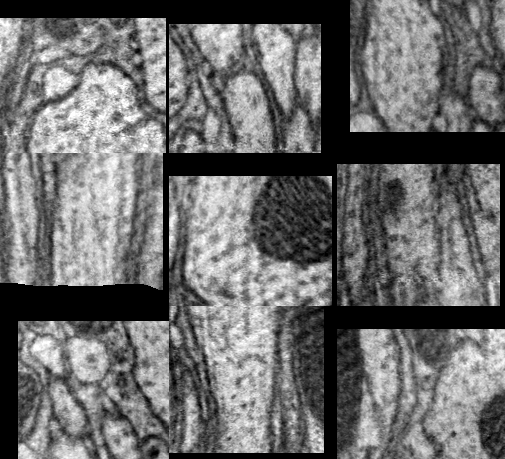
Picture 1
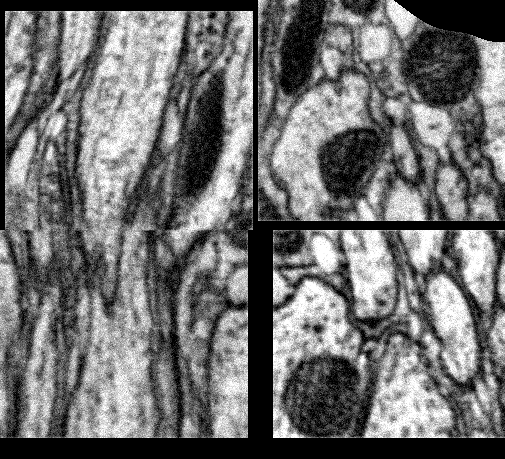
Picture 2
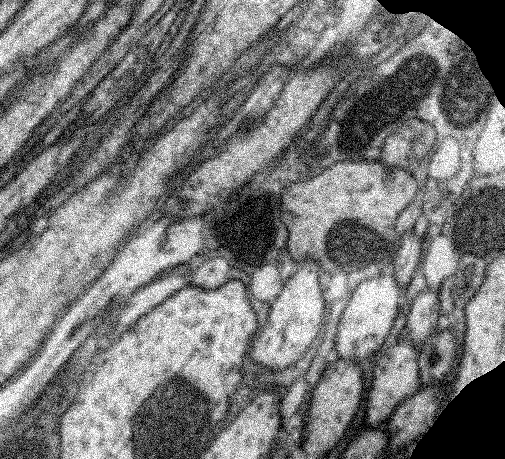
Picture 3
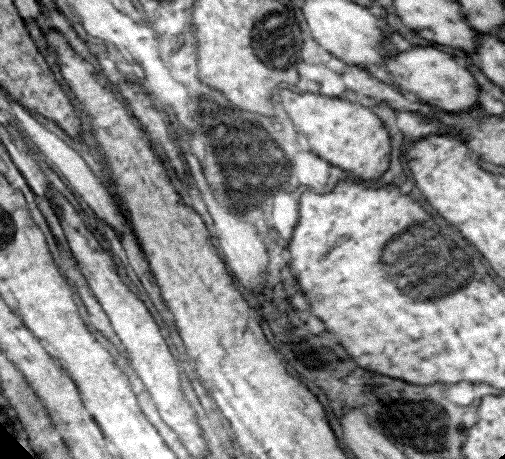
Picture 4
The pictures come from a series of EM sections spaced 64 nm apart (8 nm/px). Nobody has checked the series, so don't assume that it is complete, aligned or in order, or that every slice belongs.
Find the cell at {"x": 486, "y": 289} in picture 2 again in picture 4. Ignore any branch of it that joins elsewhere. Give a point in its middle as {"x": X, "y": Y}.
{"x": 438, "y": 18}

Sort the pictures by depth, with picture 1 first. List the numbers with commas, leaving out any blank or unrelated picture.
1, 2, 3, 4

